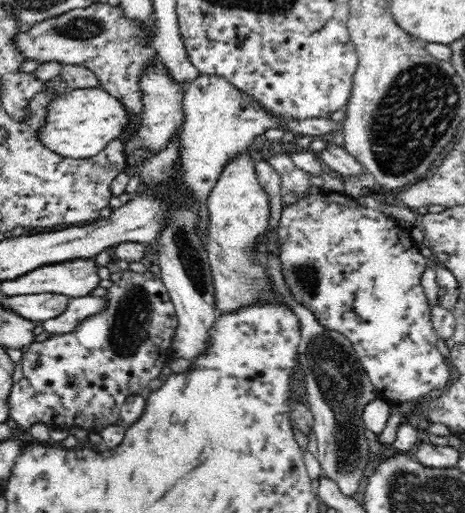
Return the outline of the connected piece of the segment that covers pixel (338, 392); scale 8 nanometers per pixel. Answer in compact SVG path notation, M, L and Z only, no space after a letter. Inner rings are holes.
M269 256L268 265L268 273L276 282L278 297L296 313L300 324L298 362L302 383L306 386L308 407L314 417L313 431L318 449L316 460L326 479L334 481L342 494L351 497L360 487L364 470L372 458L363 410L369 402L380 398L379 392L363 370L350 340L339 332L320 325L312 312L286 291L280 259Z

